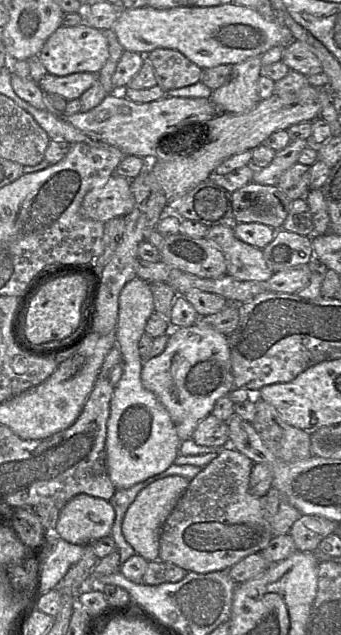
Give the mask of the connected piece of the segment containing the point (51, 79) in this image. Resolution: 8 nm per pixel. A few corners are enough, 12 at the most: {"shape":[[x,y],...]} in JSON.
{"shape":[[47,73],[37,84],[43,92],[78,99],[98,74]]}

